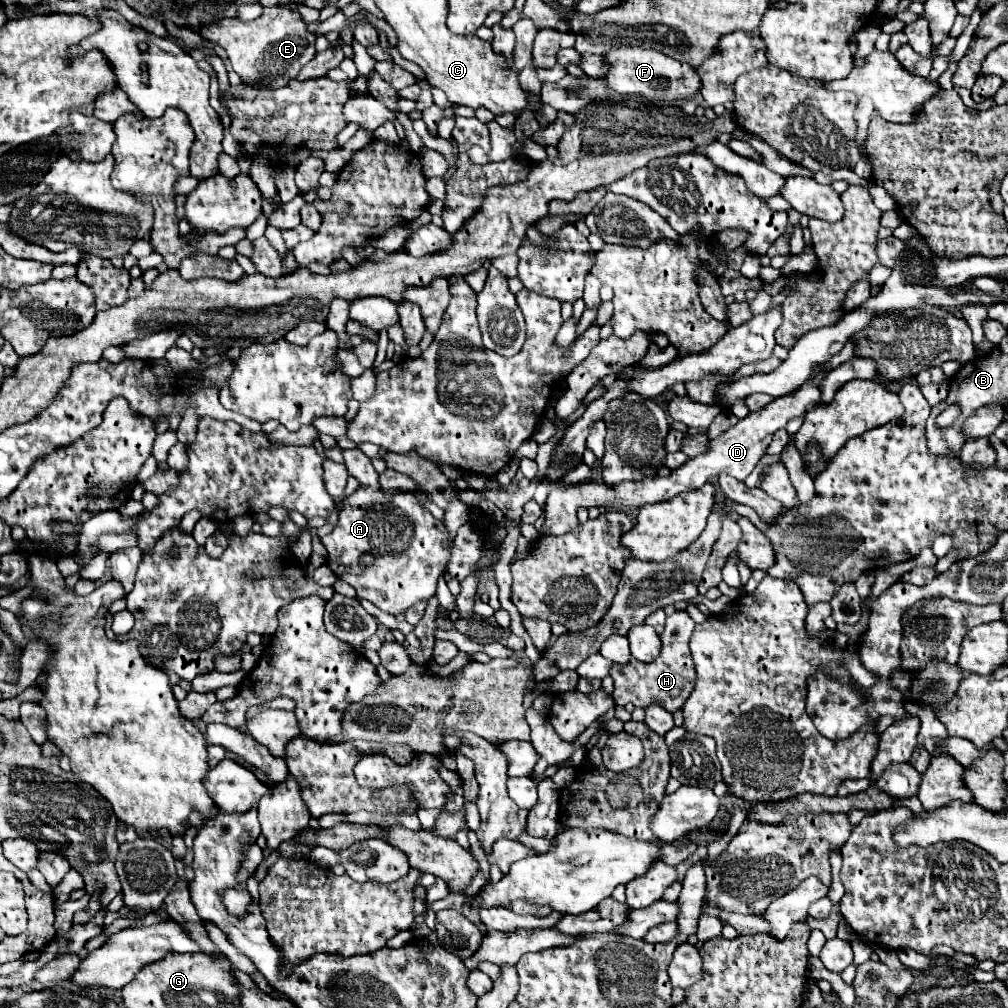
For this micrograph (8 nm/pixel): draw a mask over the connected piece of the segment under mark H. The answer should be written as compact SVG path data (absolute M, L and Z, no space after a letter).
M676 610L672 616L666 618L666 628L660 634L662 640L662 652L654 662L638 662L630 660L626 666L614 664L610 674L614 678L614 700L620 706L634 704L634 706L648 706L648 704L660 704L668 712L676 712L684 706L686 698L694 690L696 674L694 674L694 662L690 658L688 640L694 630L694 620L688 616L686 610Z

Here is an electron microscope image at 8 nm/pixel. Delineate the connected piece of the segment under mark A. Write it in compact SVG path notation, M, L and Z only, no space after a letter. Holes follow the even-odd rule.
M344 450L344 464L350 476L360 482L360 488L346 498L336 528L322 538L328 550L326 564L336 578L348 582L360 598L370 600L392 616L404 614L414 602L428 600L436 592L438 576L450 558L450 550L444 550L448 534L442 520L434 518L412 492L384 496L370 458L360 450ZM364 552L374 556L372 566L360 564L360 554Z

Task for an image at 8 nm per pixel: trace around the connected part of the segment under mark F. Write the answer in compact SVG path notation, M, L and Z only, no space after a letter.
M612 48L604 58L612 64L606 80L608 86L618 94L640 94L648 100L656 102L676 102L694 98L700 92L700 76L696 70L686 64L678 62L670 56L664 56L654 50L638 50L638 48Z

